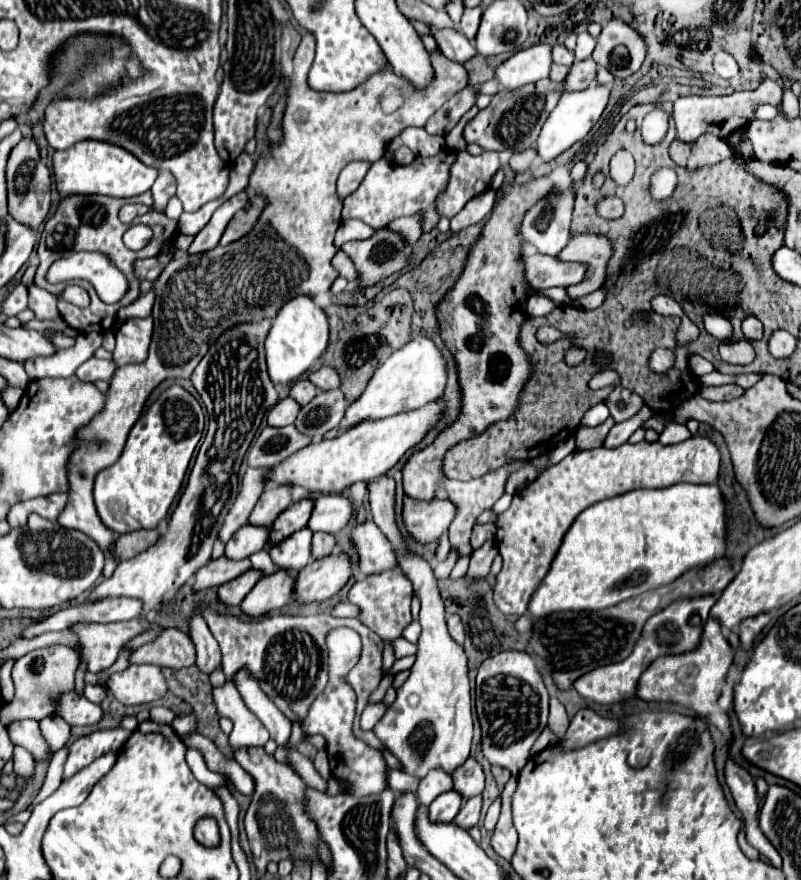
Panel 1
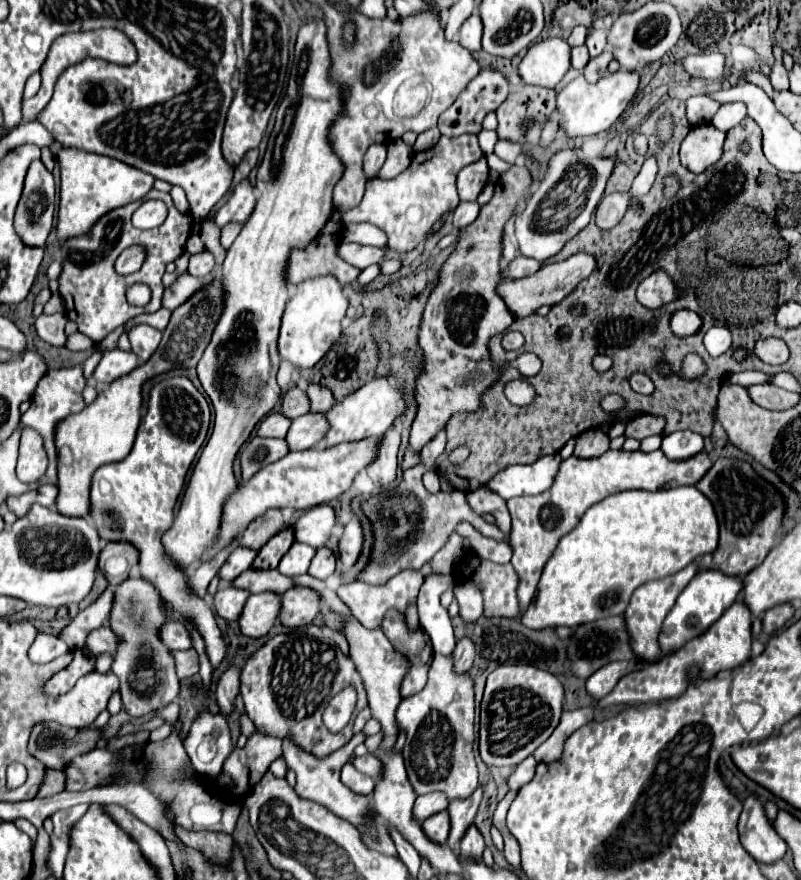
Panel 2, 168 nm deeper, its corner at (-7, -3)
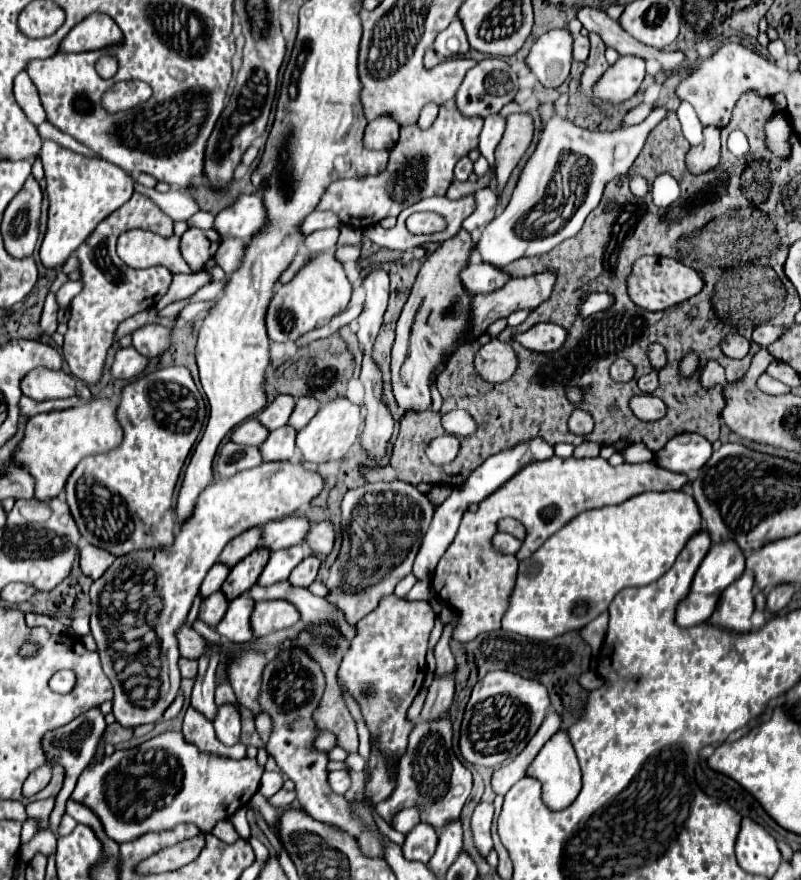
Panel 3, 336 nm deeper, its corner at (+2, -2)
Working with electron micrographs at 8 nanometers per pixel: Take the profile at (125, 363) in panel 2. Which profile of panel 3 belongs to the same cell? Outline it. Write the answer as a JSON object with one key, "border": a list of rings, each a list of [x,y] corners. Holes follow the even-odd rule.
{"border":[[[133,346],[119,348],[115,358],[113,358],[113,364],[111,364],[111,376],[129,380],[129,378],[137,376],[139,372],[143,372],[147,362],[149,360],[145,356],[141,356]]]}

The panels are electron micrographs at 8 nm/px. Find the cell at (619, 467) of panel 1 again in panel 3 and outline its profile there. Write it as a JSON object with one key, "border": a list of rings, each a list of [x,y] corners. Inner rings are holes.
{"border":[[[601,456],[597,458],[549,458],[543,462],[527,464],[519,474],[515,474],[503,488],[485,498],[477,512],[465,512],[461,528],[455,540],[449,544],[447,552],[437,564],[433,574],[433,588],[441,600],[451,604],[459,614],[459,624],[453,638],[459,642],[471,642],[481,632],[491,632],[501,628],[501,618],[507,612],[511,592],[517,578],[517,568],[513,568],[513,556],[497,554],[490,550],[491,538],[497,530],[501,518],[511,517],[519,520],[527,536],[521,550],[515,554],[519,562],[531,558],[531,554],[553,536],[563,524],[573,520],[579,512],[601,508],[607,504],[625,502],[631,496],[643,492],[661,490],[681,490],[689,478],[665,468],[659,468],[655,460],[641,464],[619,464],[611,466]]]}

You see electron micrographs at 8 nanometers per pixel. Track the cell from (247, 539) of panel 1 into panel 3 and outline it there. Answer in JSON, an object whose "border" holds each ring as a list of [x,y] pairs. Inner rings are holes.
{"border":[[[217,562],[217,564],[207,572],[207,576],[205,576],[203,584],[201,584],[199,594],[205,598],[205,596],[209,596],[209,594],[213,594],[213,592],[221,590],[221,586],[223,586],[225,578],[229,576],[229,570],[231,570],[229,566],[225,566],[223,562]]]}

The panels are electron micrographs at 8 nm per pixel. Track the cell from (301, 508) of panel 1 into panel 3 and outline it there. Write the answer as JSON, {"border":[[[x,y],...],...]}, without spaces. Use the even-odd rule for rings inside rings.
{"border":[[[257,548],[233,566],[233,570],[229,572],[229,576],[221,588],[229,600],[247,592],[257,582],[257,578],[261,576],[261,572],[269,560],[269,554],[271,552],[267,548]]]}

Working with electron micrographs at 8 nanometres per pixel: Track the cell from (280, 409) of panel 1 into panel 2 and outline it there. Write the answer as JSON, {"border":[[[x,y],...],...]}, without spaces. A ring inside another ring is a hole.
{"border":[[[270,413],[256,427],[258,437],[286,437],[286,431],[292,421],[288,421],[282,413]]]}

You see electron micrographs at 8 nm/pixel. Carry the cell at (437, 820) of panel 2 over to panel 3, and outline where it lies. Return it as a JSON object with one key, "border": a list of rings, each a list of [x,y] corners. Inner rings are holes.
{"border":[[[421,822],[415,826],[415,830],[411,830],[405,836],[403,852],[411,860],[427,864],[431,860],[431,856],[435,854],[435,848],[437,848],[437,830],[431,824]]]}

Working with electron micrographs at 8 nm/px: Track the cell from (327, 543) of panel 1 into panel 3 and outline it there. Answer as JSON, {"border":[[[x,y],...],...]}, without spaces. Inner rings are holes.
{"border":[[[317,556],[305,558],[301,564],[295,566],[295,570],[293,570],[291,576],[289,576],[289,582],[291,582],[293,586],[303,586],[303,588],[311,586],[311,584],[315,582],[315,578],[317,578],[319,566],[321,566],[321,560],[319,560]]]}

